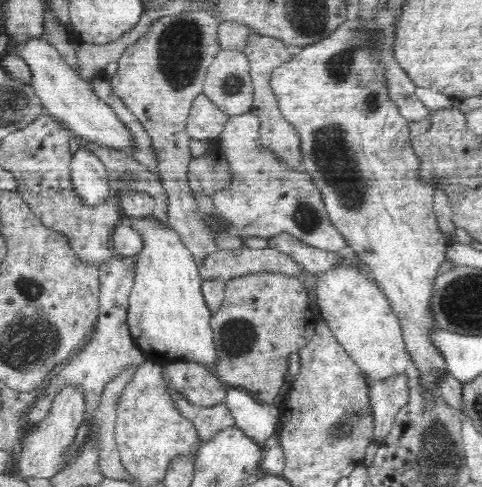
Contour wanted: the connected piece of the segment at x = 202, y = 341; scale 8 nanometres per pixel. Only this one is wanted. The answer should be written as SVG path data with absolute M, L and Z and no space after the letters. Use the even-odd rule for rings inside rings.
M152 214L146 218L133 218L123 216L125 223L136 229L142 239L144 248L134 257L134 284L130 298L128 298L128 310L126 310L126 323L129 334L144 353L148 361L168 365L175 361L194 361L214 370L214 364L218 362L216 347L214 347L213 331L210 325L212 312L208 309L204 295L202 294L203 278L199 275L199 268L192 253L184 246L177 232L170 226L163 226L157 222Z

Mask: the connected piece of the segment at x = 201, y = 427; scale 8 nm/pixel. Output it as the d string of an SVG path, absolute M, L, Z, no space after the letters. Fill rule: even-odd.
M169 386L168 393L174 399L176 409L184 417L188 417L188 420L192 421L192 424L196 427L196 431L198 431L198 437L203 442L208 442L220 430L235 426L234 417L225 402L210 407L202 407L190 404L179 392L176 392Z

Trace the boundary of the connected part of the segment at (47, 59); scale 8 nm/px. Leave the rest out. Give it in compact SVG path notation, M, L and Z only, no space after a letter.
M30 38L24 44L13 45L6 42L5 52L18 53L32 72L32 87L48 115L65 125L83 141L96 141L100 146L129 152L134 146L134 134L124 126L116 112L98 98L89 81L83 80L70 67L56 48L44 39Z

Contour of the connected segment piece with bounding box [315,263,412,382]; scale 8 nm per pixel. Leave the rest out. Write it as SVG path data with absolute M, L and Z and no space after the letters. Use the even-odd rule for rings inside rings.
M338 263L315 279L317 302L324 321L368 380L384 380L404 373L412 360L403 341L401 323L375 279L360 267L344 263Z

